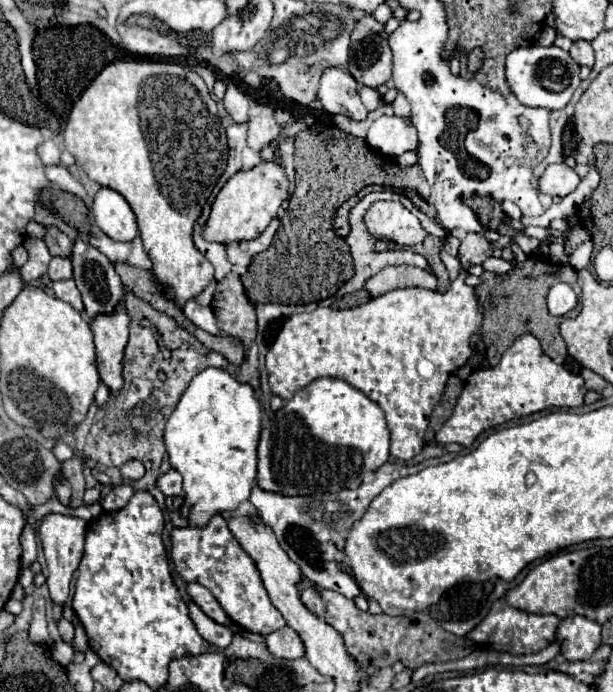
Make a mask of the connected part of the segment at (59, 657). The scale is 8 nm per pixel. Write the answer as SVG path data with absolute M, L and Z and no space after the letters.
M62 642L60 648L52 648L52 660L58 662L60 666L68 666L72 662L72 656L74 656L74 650L72 650L72 644L66 644Z

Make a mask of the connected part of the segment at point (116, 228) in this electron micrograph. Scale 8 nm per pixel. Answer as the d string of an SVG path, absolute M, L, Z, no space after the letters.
M100 188L94 198L96 226L116 242L132 242L138 236L136 216L128 202L110 188Z

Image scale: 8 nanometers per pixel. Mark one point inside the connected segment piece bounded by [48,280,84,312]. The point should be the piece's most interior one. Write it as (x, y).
(66, 290)

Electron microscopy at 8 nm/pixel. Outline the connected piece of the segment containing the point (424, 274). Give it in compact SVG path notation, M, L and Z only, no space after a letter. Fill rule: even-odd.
M390 266L390 268L384 268L382 272L378 272L376 276L372 276L366 282L366 290L374 298L382 296L382 294L386 294L390 290L408 288L408 286L436 290L438 288L438 280L428 270L420 270L420 268L414 268L414 266Z

